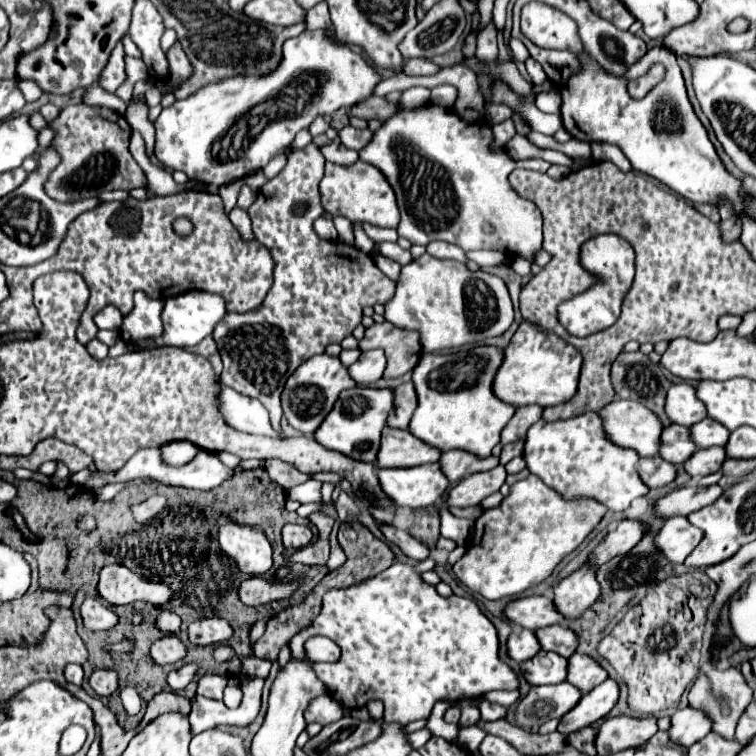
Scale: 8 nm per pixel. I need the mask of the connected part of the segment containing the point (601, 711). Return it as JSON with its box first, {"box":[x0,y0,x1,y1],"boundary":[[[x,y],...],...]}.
{"box":[557,679,619,735],"boundary":[[[613,679],[603,681],[593,691],[583,695],[581,701],[569,713],[565,713],[565,717],[561,717],[557,731],[569,735],[587,725],[593,725],[597,719],[605,717],[613,709],[613,705],[617,703],[617,697],[619,697],[617,683]]]}

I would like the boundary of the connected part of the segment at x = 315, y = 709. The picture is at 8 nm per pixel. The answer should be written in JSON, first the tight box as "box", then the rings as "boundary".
{"box":[304,693,343,725],"boundary":[[[325,693],[321,697],[315,697],[304,712],[307,723],[317,721],[321,725],[333,723],[333,721],[337,721],[341,717],[343,717],[343,707],[341,707],[341,703],[337,705],[337,701],[333,697],[329,697],[329,693]]]}

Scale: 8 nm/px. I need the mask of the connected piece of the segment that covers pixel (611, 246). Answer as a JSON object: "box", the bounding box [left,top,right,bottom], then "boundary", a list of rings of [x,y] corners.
{"box":[557,235,633,337],"boundary":[[[599,235],[581,245],[581,267],[591,273],[595,281],[583,293],[563,301],[557,307],[559,323],[567,329],[567,333],[575,337],[585,337],[607,329],[609,325],[613,325],[613,321],[617,321],[621,313],[621,303],[633,283],[633,259],[633,247],[617,235]]]}

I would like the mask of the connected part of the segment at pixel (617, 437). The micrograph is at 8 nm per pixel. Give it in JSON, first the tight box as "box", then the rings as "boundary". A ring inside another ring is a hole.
{"box":[597,399,661,457],"boundary":[[[615,399],[609,405],[605,405],[603,409],[597,411],[603,423],[603,431],[607,435],[607,439],[619,447],[629,447],[635,449],[639,453],[639,457],[653,457],[657,455],[659,449],[659,435],[661,435],[661,421],[657,415],[653,415],[647,407],[643,407],[637,401],[623,401],[623,399]]]}

